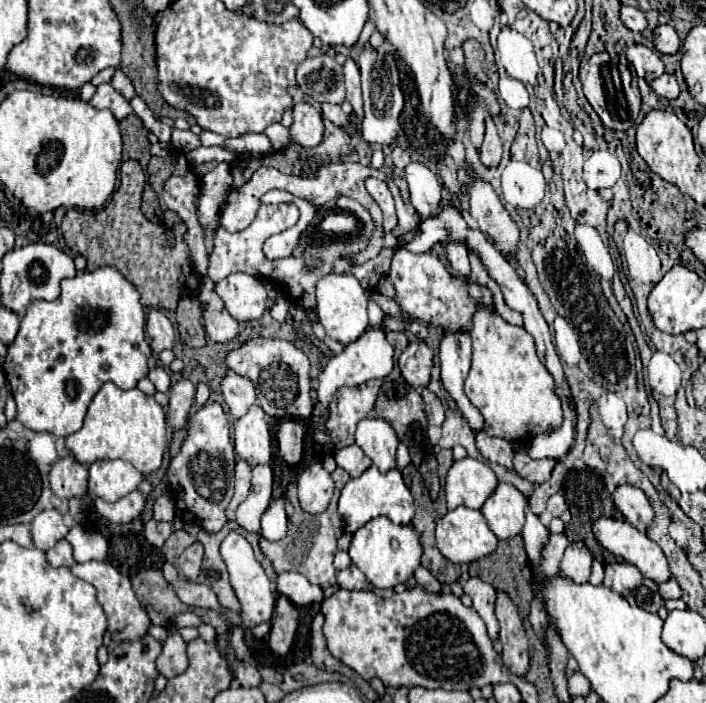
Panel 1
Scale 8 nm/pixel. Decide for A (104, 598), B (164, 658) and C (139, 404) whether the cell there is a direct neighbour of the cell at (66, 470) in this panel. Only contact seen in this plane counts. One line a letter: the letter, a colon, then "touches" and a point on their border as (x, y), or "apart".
A: apart
B: apart
C: touches (78, 461)

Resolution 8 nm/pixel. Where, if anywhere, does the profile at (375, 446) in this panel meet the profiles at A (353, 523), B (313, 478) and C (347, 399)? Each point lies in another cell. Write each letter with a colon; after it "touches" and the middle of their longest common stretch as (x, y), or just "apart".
A: touches (380, 470)
B: apart
C: touches (358, 422)

